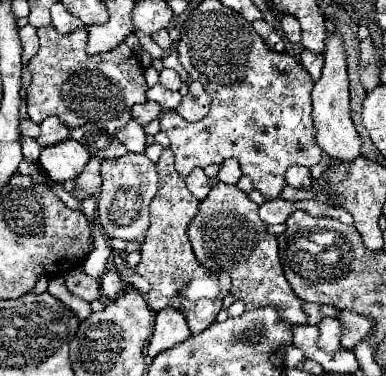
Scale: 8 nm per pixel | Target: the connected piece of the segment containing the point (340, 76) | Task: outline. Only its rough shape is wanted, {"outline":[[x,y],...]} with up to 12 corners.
{"outline":[[325,39],[313,87],[315,141],[331,159],[353,161],[361,139],[349,111],[347,53]]}

